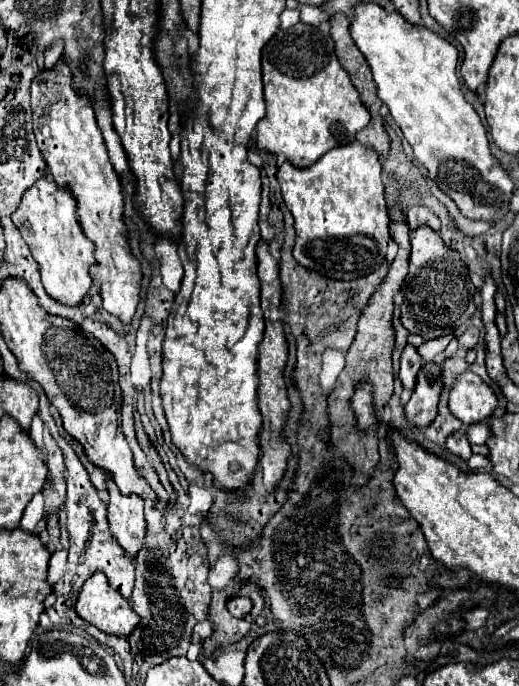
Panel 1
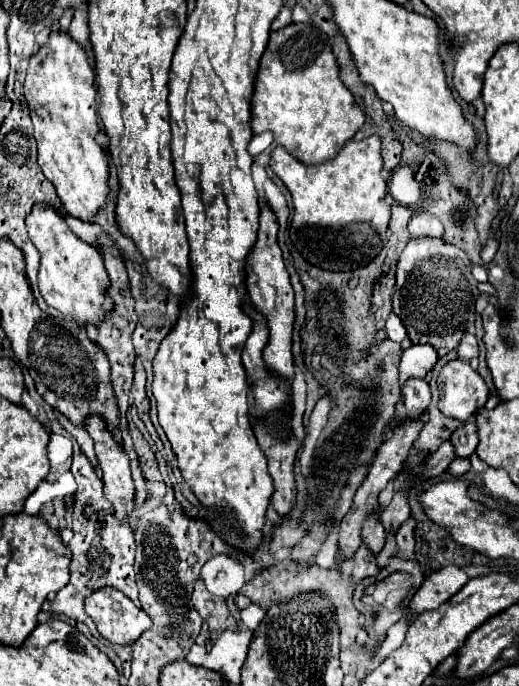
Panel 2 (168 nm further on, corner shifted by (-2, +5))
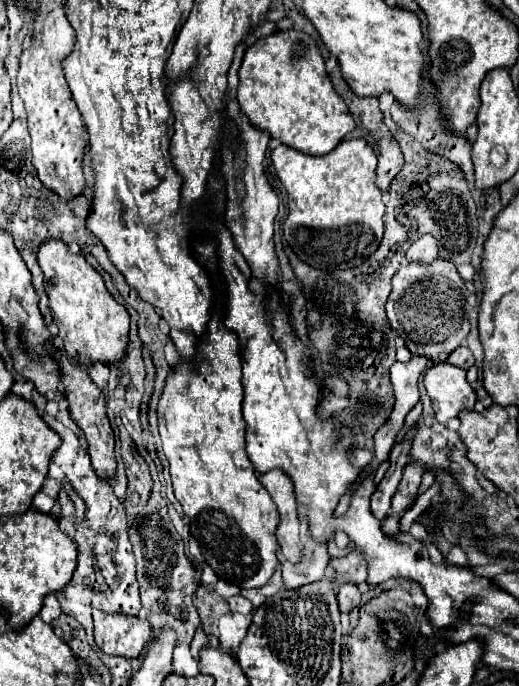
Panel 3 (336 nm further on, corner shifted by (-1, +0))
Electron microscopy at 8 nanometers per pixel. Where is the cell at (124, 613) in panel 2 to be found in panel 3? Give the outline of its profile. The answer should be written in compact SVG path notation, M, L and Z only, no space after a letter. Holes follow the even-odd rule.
M93 612L95 642L105 654L135 658L151 638L151 624L137 616Z

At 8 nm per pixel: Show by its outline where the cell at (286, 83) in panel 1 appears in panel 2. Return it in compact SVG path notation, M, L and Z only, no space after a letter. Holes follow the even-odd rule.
M290 23L280 31L272 31L266 51L260 59L258 75L254 79L254 91L250 99L252 111L252 131L260 135L262 131L272 131L278 145L304 163L324 163L340 151L354 137L354 133L364 125L364 113L354 103L352 93L346 91L338 77L338 63L328 43L328 35L314 23Z

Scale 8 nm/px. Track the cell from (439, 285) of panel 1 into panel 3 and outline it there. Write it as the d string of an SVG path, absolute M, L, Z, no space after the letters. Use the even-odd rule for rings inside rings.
M423 234L409 246L407 260L423 262L407 262L393 276L393 290L387 300L389 324L405 340L411 354L427 356L435 364L445 362L469 334L469 320L463 310L465 298L469 296L465 280L453 262L437 258L437 240L431 234Z

